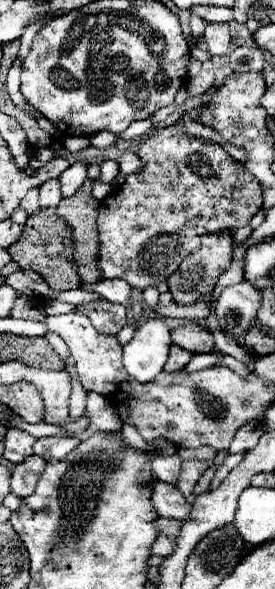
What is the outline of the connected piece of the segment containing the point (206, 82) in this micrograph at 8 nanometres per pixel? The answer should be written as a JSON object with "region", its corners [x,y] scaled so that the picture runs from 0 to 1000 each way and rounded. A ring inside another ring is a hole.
{"region":[[[764,100],[735,107],[727,122],[705,132],[684,136],[673,151],[684,165],[713,165],[742,160],[778,148],[775,109]]]}

